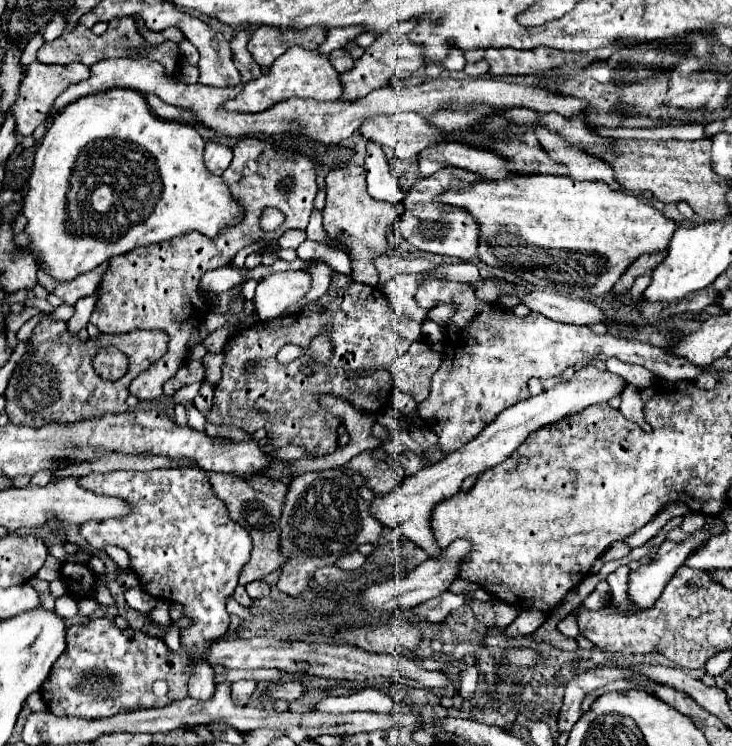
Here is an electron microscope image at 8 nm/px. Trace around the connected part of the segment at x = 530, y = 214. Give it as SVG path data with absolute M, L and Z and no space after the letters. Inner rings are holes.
M539 172L503 180L485 178L467 188L447 188L435 198L435 202L461 208L475 218L481 230L477 258L483 264L507 274L515 274L525 284L531 284L539 290L559 290L571 298L607 294L631 262L635 262L641 254L665 250L679 228L659 210L637 200L625 190L611 190L603 182L577 182L569 176L551 176Z

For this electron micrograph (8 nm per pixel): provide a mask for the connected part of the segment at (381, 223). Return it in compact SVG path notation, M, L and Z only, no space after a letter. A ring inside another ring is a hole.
M349 164L347 168L337 168L327 174L327 204L323 210L323 226L329 236L337 238L345 246L349 246L352 271L349 274L357 282L377 284L379 274L373 258L377 254L387 252L387 228L403 212L403 206L393 206L389 202L377 202L369 196L365 184L365 170L361 166Z

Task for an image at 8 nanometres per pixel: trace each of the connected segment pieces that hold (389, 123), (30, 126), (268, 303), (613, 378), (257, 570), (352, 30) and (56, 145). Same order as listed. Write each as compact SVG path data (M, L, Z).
M379 114L375 118L365 120L359 132L367 140L381 142L383 146L391 146L397 152L397 158L407 164L415 158L423 148L443 140L433 126L425 122L419 114Z
M31 62L27 66L27 78L23 80L21 84L21 90L19 90L19 98L17 102L11 106L11 114L15 116L17 120L17 132L21 136L29 136L33 134L33 130L37 126L41 126L47 118L49 118L49 112L53 108L53 102L55 98L67 90L71 84L75 82L81 82L81 80L87 80L89 78L89 66L81 64L81 62L71 62L67 66L47 66L47 64L41 64L41 62Z
M303 270L275 272L259 280L255 290L255 306L261 320L285 316L285 310L299 302L311 286L311 276Z
M585 366L575 370L575 374L567 382L559 382L535 398L527 398L503 410L489 426L485 426L485 430L477 438L467 442L461 450L447 454L447 458L435 466L427 466L417 474L407 476L393 492L385 496L377 496L371 502L371 516L383 526L399 530L405 538L421 546L429 556L437 554L439 546L431 530L431 514L437 504L459 492L461 482L467 476L479 476L485 470L501 464L509 454L513 454L513 450L521 442L525 442L529 434L537 432L543 426L557 424L559 420L565 420L567 416L577 414L589 406L609 402L613 396L619 396L625 386L627 382L621 376L611 372L601 372L595 366Z
M209 474L211 476L211 486L213 492L227 504L229 516L239 522L249 536L253 538L253 552L251 552L251 560L243 566L241 576L239 576L239 584L245 586L253 580L261 580L267 574L283 568L283 564L287 562L287 558L281 552L279 546L279 518L281 518L281 508L285 504L285 494L287 494L287 484L281 480L269 480L269 478L237 478L233 474Z
M347 26L347 28L331 28L321 48L317 48L321 54L329 54L335 48L343 48L349 40L357 38L361 32L365 32L363 26Z
M113 88L107 92L99 92L99 94L91 94L91 96L83 96L75 102L71 102L69 106L65 106L51 122L49 130L45 132L37 152L35 152L35 162L33 162L33 170L29 176L29 192L25 194L25 204L23 204L23 216L29 220L27 222L27 234L33 240L33 246L29 246L27 250L35 256L35 258L43 258L43 270L47 274L51 274L55 280L73 280L79 274L85 274L89 270L93 270L95 266L99 266L101 262L113 258L115 254L125 254L129 250L135 250L139 246L149 246L155 242L163 242L163 240L171 240L177 238L181 234L187 234L191 230L201 232L207 238L215 238L223 228L235 226L241 222L241 218L245 216L243 206L231 196L229 186L223 182L223 178L213 176L205 170L203 164L203 146L205 140L199 136L199 132L195 130L195 126L191 124L183 124L183 122L169 122L169 120L161 120L157 116L151 114L145 98L135 92L135 90L127 90L127 88Z

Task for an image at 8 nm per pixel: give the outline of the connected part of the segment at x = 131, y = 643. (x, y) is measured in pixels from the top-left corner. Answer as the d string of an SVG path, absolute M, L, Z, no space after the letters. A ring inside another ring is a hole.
M95 618L67 630L67 650L53 664L39 692L49 712L57 716L109 718L119 712L161 708L185 698L183 688L187 688L191 672L193 664L183 650L173 654L159 638L151 638L133 628L119 628L109 618ZM97 668L107 674L101 680L107 688L101 692L97 690Z

